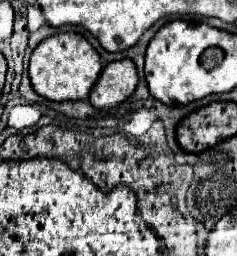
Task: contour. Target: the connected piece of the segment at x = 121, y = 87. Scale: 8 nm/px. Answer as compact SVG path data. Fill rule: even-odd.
M116 60L102 68L96 84L90 90L90 104L96 108L114 108L124 102L138 84L136 66L132 60Z

